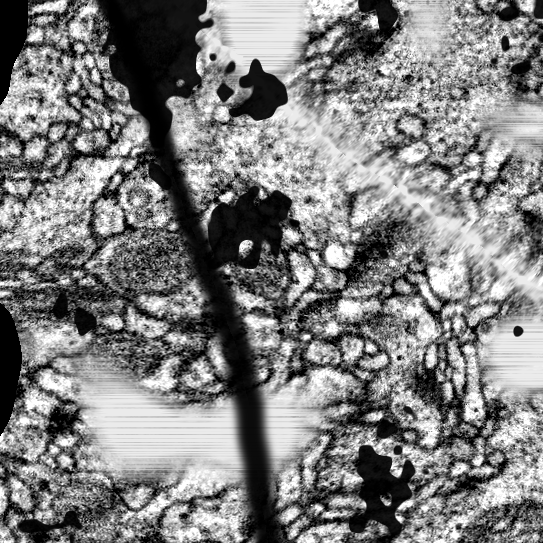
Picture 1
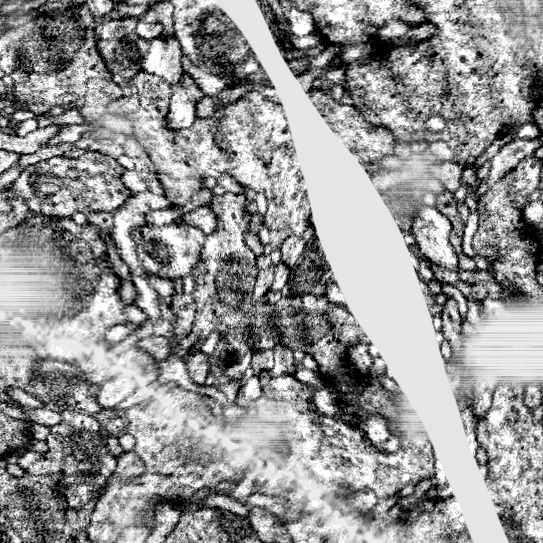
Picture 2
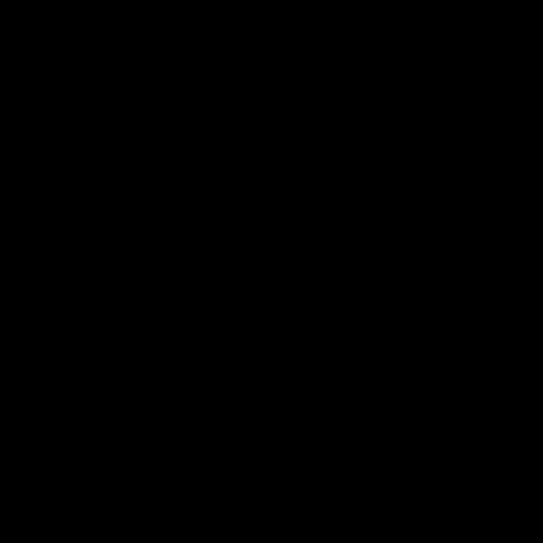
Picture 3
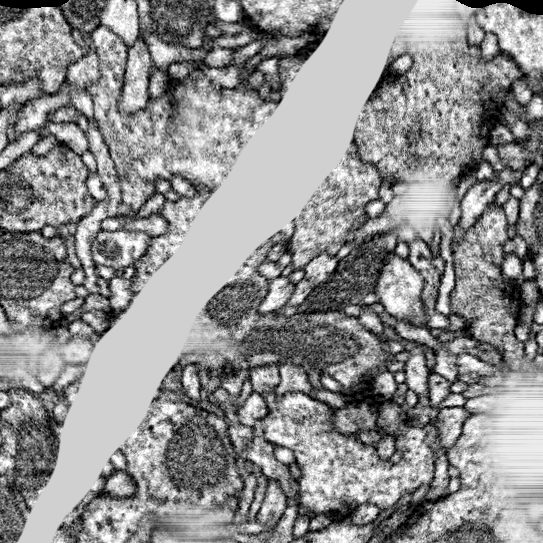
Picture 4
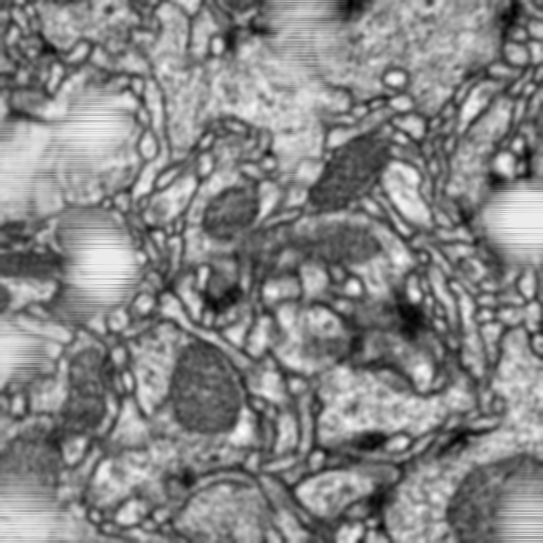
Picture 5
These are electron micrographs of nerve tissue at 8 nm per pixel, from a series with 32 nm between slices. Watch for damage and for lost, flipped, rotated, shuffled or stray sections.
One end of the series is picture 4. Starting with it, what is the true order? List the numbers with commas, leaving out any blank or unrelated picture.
4, 2, 5, 1

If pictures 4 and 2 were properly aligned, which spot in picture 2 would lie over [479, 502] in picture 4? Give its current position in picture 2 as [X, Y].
[507, 496]

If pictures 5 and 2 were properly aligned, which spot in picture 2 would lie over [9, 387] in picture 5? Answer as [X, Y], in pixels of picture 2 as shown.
[2, 457]

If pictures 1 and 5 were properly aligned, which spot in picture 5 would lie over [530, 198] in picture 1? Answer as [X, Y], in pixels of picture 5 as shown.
[493, 159]

